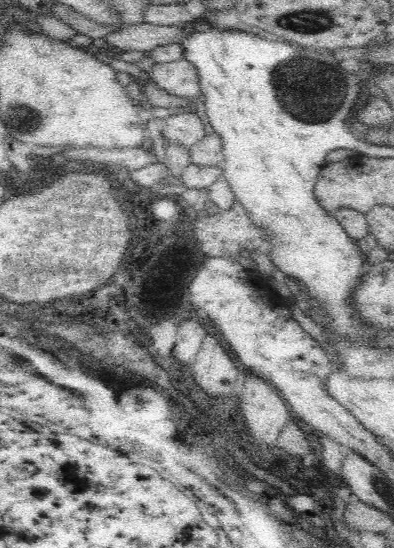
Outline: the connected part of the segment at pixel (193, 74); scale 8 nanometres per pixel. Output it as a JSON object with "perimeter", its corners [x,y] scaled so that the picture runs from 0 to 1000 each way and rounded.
{"perimeter":[[[467,106],[442,113],[391,115],[381,141],[426,172],[470,181],[503,179],[510,172],[500,128]]]}

